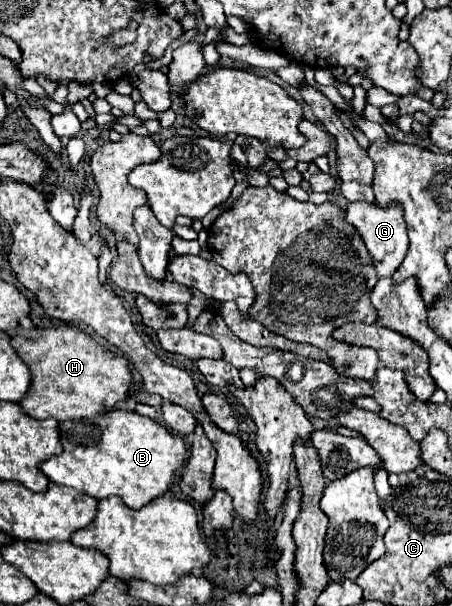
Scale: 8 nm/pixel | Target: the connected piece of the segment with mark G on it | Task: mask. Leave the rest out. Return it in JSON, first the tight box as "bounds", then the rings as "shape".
{"bounds":[345,202,409,278],"shape":[[[353,202],[347,208],[345,214],[345,222],[349,222],[353,228],[357,228],[357,232],[361,234],[373,264],[377,268],[379,278],[389,278],[403,262],[407,248],[409,248],[409,240],[407,240],[407,226],[403,220],[403,210],[399,206],[389,206],[389,208],[381,208],[377,204],[367,204],[367,202]]]}

